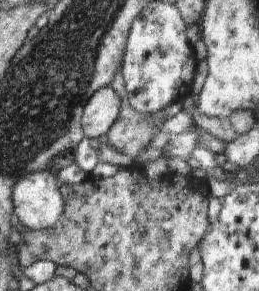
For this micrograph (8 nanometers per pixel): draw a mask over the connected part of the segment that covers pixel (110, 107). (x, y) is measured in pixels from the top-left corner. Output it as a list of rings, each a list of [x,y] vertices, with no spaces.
[[[109,87],[98,89],[85,104],[81,114],[81,125],[84,137],[97,141],[105,135],[115,123],[121,111],[121,98]]]

